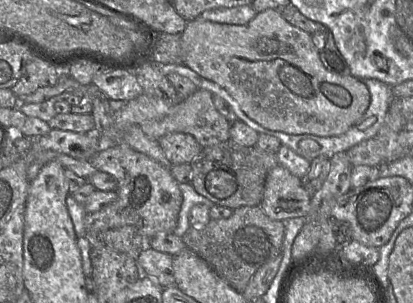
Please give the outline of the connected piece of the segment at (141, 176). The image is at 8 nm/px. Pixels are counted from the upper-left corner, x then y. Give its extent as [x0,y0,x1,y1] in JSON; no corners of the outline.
[86,142,183,250]

